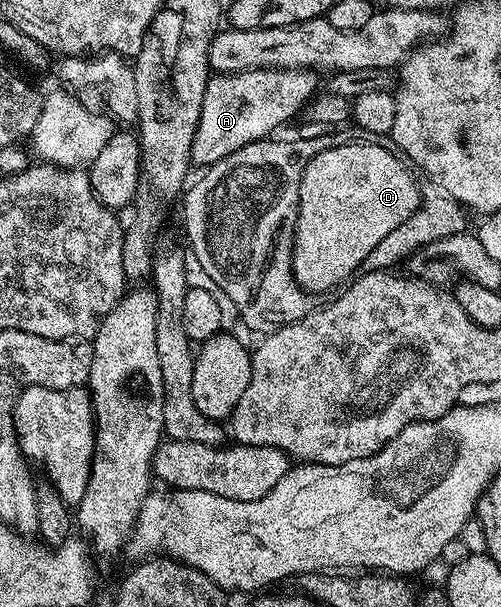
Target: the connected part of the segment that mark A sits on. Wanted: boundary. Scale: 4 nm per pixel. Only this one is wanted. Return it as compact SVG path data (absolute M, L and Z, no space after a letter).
M264 67L258 71L244 71L234 75L214 74L203 93L203 109L199 113L199 125L191 145L191 163L194 168L208 169L213 164L223 161L231 153L243 149L243 145L257 143L260 139L272 136L276 127L284 125L288 119L303 111L318 90L318 76L304 67L283 69L282 67Z

